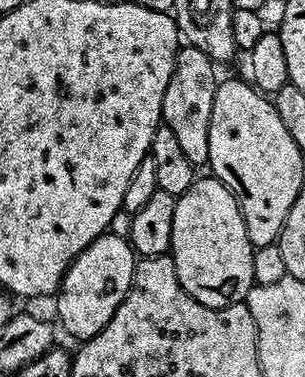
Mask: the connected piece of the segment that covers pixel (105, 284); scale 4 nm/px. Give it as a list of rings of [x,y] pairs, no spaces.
[[[105,233],[85,252],[81,252],[73,260],[73,264],[65,272],[63,283],[54,299],[55,310],[59,313],[59,322],[78,340],[86,340],[97,336],[109,320],[113,320],[113,312],[125,300],[129,288],[133,284],[137,255],[131,249],[128,239],[113,233]]]

